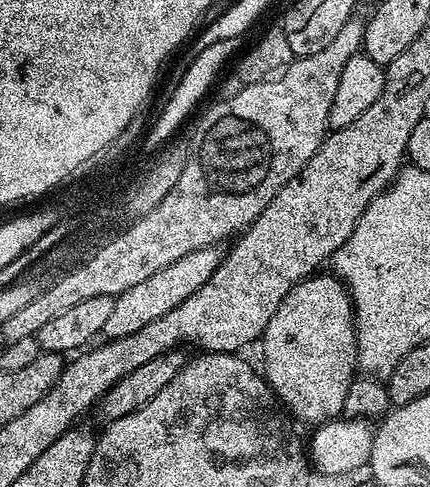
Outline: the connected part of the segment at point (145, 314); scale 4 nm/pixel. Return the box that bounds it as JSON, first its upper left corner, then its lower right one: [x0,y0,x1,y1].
[101,247,223,340]

